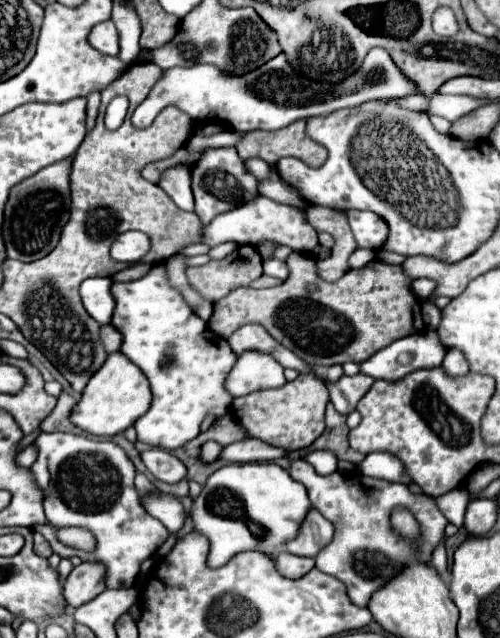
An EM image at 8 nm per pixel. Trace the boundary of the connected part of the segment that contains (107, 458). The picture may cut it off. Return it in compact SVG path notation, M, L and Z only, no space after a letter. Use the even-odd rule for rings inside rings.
M42 432L34 444L38 446L38 460L34 462L32 472L44 492L44 512L48 520L46 526L36 526L34 530L42 532L52 550L62 558L80 556L84 562L104 562L108 568L108 588L132 588L140 574L142 562L154 556L170 536L166 526L146 514L140 498L136 498L136 470L132 460L118 444L110 440L94 440L66 432ZM66 526L78 526L92 532L96 538L94 552L84 552L62 544L56 538L56 528Z

